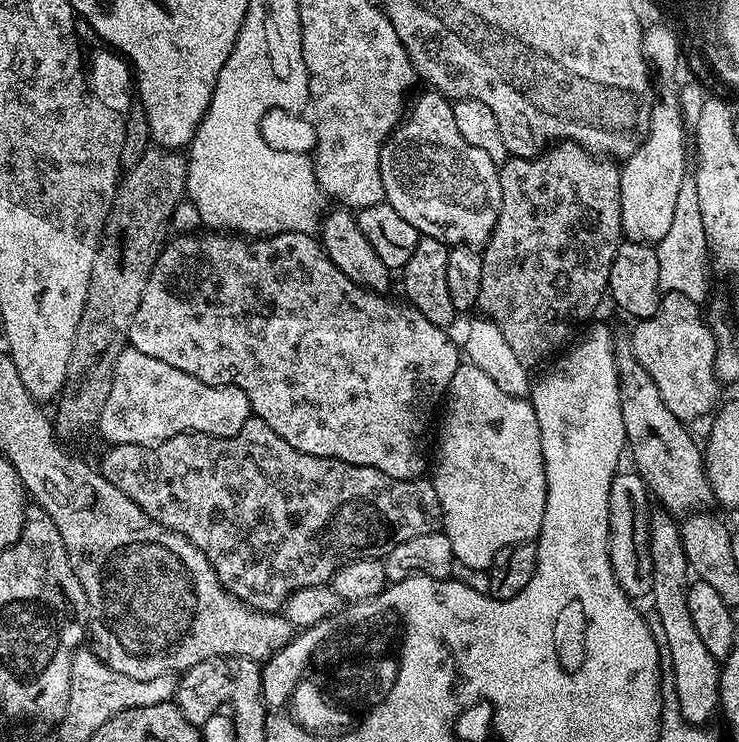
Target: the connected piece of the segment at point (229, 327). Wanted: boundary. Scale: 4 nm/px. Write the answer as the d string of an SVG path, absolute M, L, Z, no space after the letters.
M283 232L277 236L261 236L245 238L239 234L180 234L169 239L160 250L154 270L150 274L150 282L146 282L146 290L142 294L142 302L134 314L134 322L128 327L128 342L134 350L142 350L150 358L158 358L166 362L166 366L174 366L174 370L182 370L182 374L190 374L198 378L198 382L206 382L210 386L230 386L240 388L252 407L252 415L258 417L282 442L294 446L294 450L302 450L302 454L314 454L322 458L334 458L342 462L350 462L358 466L370 466L382 470L382 474L390 474L390 478L399 480L418 480L425 475L424 467L429 467L430 460L424 457L423 436L432 424L432 415L441 407L450 382L454 378L454 370L462 363L462 352L458 344L448 337L445 329L434 326L422 318L417 308L407 303L399 304L396 300L387 300L387 295L371 292L369 288L358 286L330 262L324 252L324 245L315 235L306 232Z

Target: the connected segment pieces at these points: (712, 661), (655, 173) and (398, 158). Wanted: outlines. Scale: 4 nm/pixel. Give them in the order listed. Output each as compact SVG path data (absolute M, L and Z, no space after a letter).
M656 510L651 513L650 523L648 526L648 541L650 542L650 558L652 559L652 590L650 601L654 607L654 615L662 622L662 634L664 635L662 644L666 649L666 660L672 663L672 684L671 691L675 692L678 698L680 713L689 724L697 726L707 725L708 719L712 715L717 715L720 708L720 670L721 661L706 650L706 645L702 642L698 630L694 630L694 618L690 618L690 608L686 606L686 594L690 583L690 571L686 554L683 552L683 542L680 537L679 523L675 523L673 513L663 510Z
M675 93L664 95L649 111L648 131L634 154L623 161L619 180L621 233L631 243L657 244L667 233L686 170L682 104Z
M427 91L413 104L411 101L406 115L385 140L380 151L384 199L387 204L394 206L394 210L398 210L398 214L402 214L402 218L406 218L406 222L410 222L410 226L418 229L421 236L429 236L449 246L483 246L492 236L502 206L499 167L483 150L478 150L478 146L470 146L470 142L462 138L458 125L454 123L453 101L441 92Z

